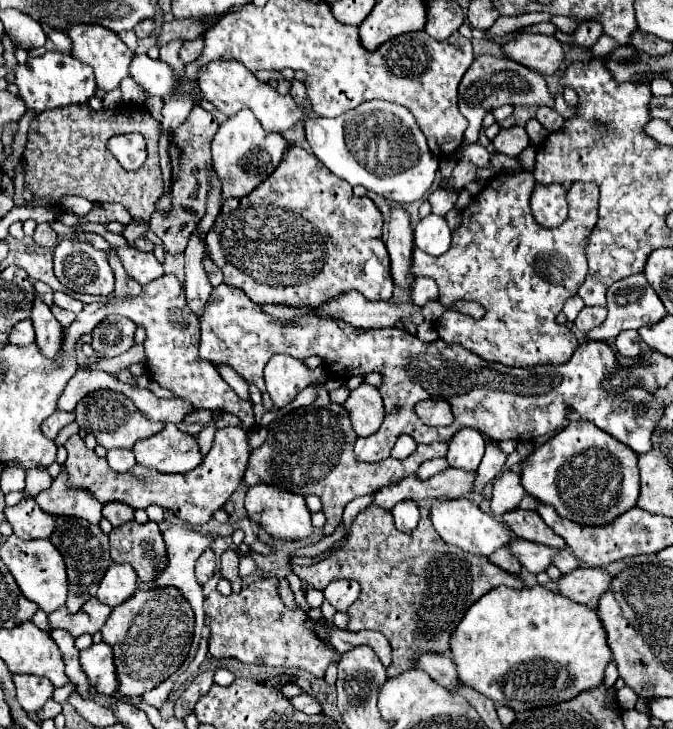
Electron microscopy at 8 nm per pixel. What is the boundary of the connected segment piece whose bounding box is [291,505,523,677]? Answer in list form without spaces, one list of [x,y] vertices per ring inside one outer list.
[[[369,505],[363,509],[351,523],[349,535],[345,537],[343,547],[329,551],[321,561],[305,567],[291,567],[293,573],[301,579],[305,579],[313,589],[321,589],[323,585],[329,585],[335,579],[355,579],[361,585],[359,599],[347,609],[349,623],[347,629],[351,631],[363,631],[363,629],[375,629],[387,637],[393,649],[393,661],[387,669],[389,677],[397,677],[403,671],[413,669],[413,661],[425,653],[425,651],[437,651],[447,653],[449,651],[449,637],[465,611],[487,591],[491,591],[497,585],[507,585],[513,589],[523,589],[523,579],[519,575],[511,575],[497,565],[493,565],[487,557],[471,555],[459,547],[453,547],[449,543],[443,543],[439,539],[437,531],[431,525],[429,517],[423,517],[415,531],[403,533],[395,527],[391,511],[385,511],[377,505]]]

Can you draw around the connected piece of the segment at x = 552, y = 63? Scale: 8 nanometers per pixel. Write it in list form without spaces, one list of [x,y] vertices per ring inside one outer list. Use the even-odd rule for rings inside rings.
[[[525,33],[515,41],[505,43],[503,51],[509,59],[541,75],[553,75],[565,59],[563,45],[557,41],[557,37],[541,33]]]

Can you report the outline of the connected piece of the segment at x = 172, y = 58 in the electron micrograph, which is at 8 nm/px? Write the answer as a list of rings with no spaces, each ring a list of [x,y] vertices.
[[[175,39],[171,43],[167,43],[165,47],[161,47],[161,61],[165,61],[167,65],[171,65],[177,73],[183,73],[183,63],[179,61],[179,49],[183,47],[183,39]]]

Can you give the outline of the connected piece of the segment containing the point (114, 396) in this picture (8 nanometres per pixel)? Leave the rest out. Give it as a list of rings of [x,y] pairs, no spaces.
[[[95,391],[95,393],[91,393],[87,399],[83,399],[77,405],[75,415],[77,415],[75,421],[79,423],[79,427],[93,433],[97,437],[97,443],[103,445],[105,449],[115,449],[115,447],[131,449],[135,445],[135,441],[157,435],[165,427],[163,423],[149,421],[143,413],[137,411],[137,407],[133,405],[131,399],[127,399],[125,395],[115,393],[115,391]]]

